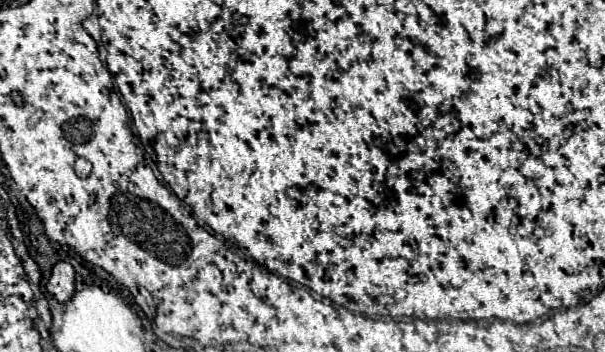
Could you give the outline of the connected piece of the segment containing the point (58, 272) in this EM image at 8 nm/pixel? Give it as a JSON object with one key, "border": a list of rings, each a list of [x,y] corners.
{"border":[[[57,262],[47,282],[47,290],[57,302],[69,302],[75,294],[75,268],[69,262]]]}

